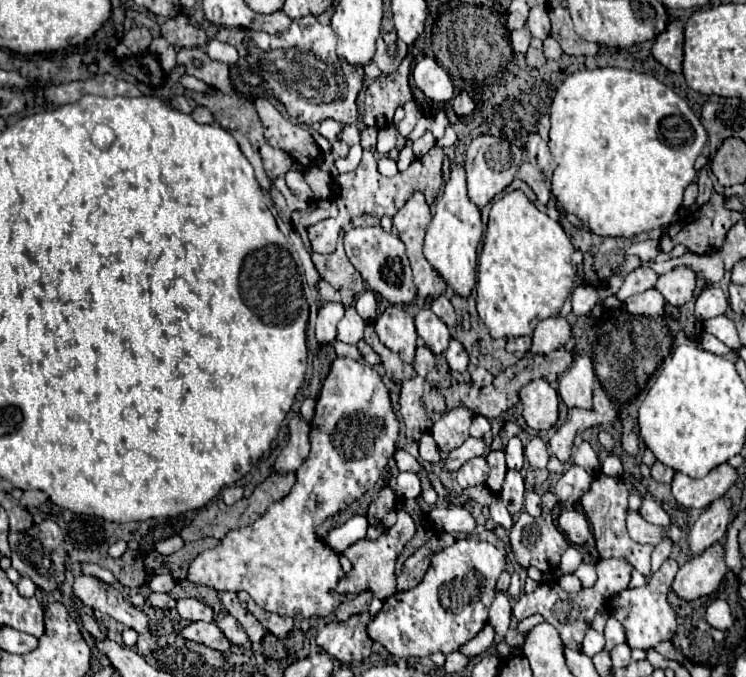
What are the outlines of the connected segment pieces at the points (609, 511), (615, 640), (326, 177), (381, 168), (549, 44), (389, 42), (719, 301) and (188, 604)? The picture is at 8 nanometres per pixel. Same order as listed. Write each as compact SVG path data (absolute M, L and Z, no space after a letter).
M598 474L590 486L590 490L582 496L580 504L584 510L584 516L588 518L592 526L592 534L596 540L596 550L600 558L624 558L628 564L638 568L644 576L650 574L650 554L654 548L636 544L628 530L626 530L626 512L628 512L628 486L620 478L610 478L604 474Z
M610 616L610 618L608 618L608 622L606 622L604 638L606 638L606 650L612 650L614 646L618 646L618 644L624 644L624 642L626 642L624 628L622 628L622 624L620 624L614 616Z
M312 166L304 172L306 182L310 184L316 198L330 198L332 196L332 176L328 172L322 172L318 166Z
M381 158L378 160L378 171L385 177L391 177L398 173L397 164L389 158Z
M546 38L544 40L544 56L550 60L560 60L562 56L562 48L554 38Z
M396 32L380 34L380 38L376 42L374 64L380 68L382 74L390 74L400 66L400 62L406 56L406 52L408 52L408 46L398 40Z
M708 286L702 290L702 294L696 298L694 314L700 320L708 320L714 316L720 316L728 310L728 298L718 286Z
M184 598L184 600L178 600L178 606L176 606L180 618L184 620L204 620L204 622L210 622L212 620L212 608L206 606L204 602L196 600L196 598Z

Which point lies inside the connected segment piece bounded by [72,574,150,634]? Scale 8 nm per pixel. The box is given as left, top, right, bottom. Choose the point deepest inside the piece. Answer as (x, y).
(106, 599)

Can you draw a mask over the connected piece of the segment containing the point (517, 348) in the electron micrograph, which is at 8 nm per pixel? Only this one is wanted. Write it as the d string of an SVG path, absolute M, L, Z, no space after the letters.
M520 336L520 338L510 338L506 342L506 350L512 352L512 354L526 354L530 350L530 344L532 344L532 338L530 336Z

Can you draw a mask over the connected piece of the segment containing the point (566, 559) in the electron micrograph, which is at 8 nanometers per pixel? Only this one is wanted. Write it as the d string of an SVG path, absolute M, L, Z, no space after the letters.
M570 546L564 554L562 554L562 562L560 562L560 570L564 570L564 574L572 574L582 562L582 554L578 546Z

